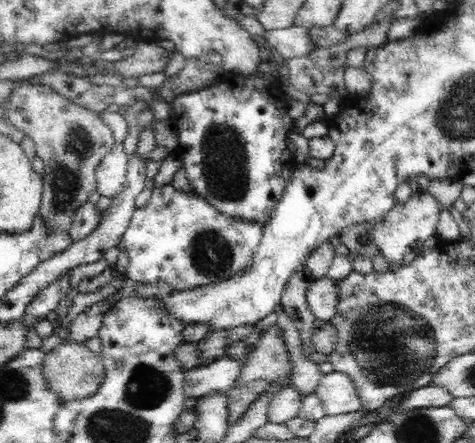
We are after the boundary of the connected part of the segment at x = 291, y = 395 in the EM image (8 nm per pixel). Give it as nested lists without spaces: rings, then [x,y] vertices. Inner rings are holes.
[[[288,384],[272,396],[267,407],[267,421],[285,424],[289,419],[298,416],[303,397],[294,386]]]

